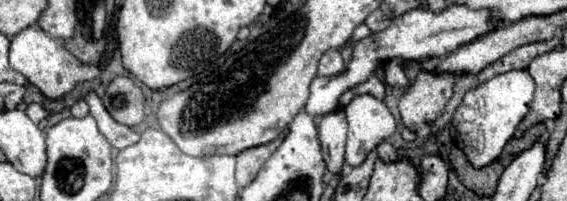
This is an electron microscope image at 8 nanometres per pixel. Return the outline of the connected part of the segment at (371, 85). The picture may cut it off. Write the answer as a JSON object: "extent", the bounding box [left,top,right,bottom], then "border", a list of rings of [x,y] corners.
{"extent":[339,74,385,104],"border":[[[373,74],[367,82],[363,82],[363,84],[359,84],[357,88],[345,92],[345,94],[339,98],[339,104],[349,104],[351,98],[355,98],[355,96],[359,96],[359,94],[371,94],[371,96],[375,96],[375,98],[381,100],[381,98],[385,96],[385,84],[379,80],[377,74]]]}

